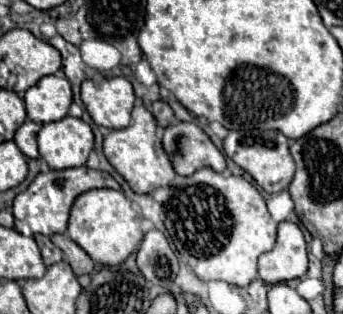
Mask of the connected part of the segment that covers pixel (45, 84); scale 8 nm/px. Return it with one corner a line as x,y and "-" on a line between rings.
45,76
25,92
27,116
33,122
47,124
67,116
71,106
71,86
65,78

